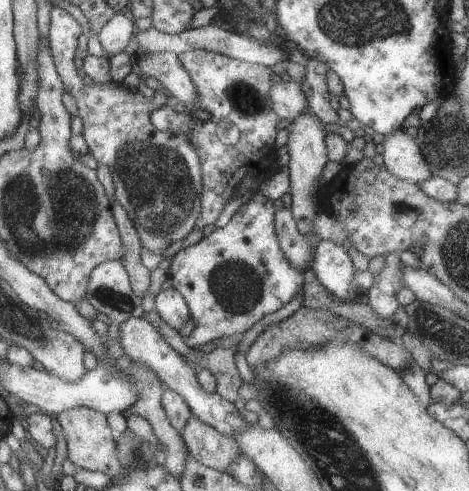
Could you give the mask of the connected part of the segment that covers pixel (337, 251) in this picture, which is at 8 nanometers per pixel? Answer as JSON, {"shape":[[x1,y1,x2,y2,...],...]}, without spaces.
{"shape":[[322,240,315,249,313,269,321,282,340,301,350,302,363,291,357,279,356,265,348,249,334,240]]}

